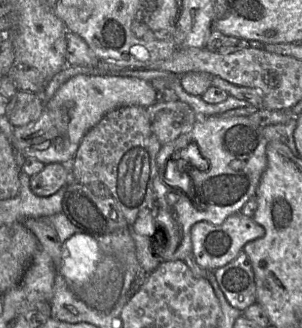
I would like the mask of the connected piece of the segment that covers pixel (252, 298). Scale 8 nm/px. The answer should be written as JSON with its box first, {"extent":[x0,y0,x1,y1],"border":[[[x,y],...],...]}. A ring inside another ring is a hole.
{"extent":[214,251,257,312],"border":[[[244,251],[214,273],[220,289],[232,307],[243,312],[252,304],[257,303],[253,267]]]}

